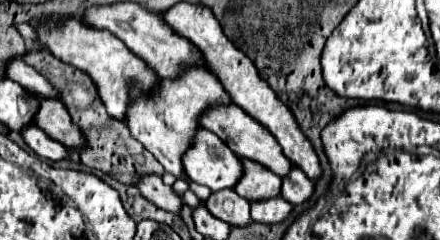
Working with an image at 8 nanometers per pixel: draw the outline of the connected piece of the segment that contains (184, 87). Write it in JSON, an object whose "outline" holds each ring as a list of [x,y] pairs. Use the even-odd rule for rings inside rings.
{"outline":[[[195,67],[181,73],[181,79],[161,79],[161,87],[157,95],[151,95],[151,99],[137,99],[129,109],[127,127],[131,129],[133,137],[141,141],[145,149],[155,155],[157,161],[161,161],[167,173],[175,175],[175,179],[185,179],[181,157],[193,145],[195,133],[201,129],[201,115],[209,107],[225,107],[229,103],[229,93],[225,91],[225,87],[221,87],[221,81],[215,75],[209,75],[209,71]]]}

